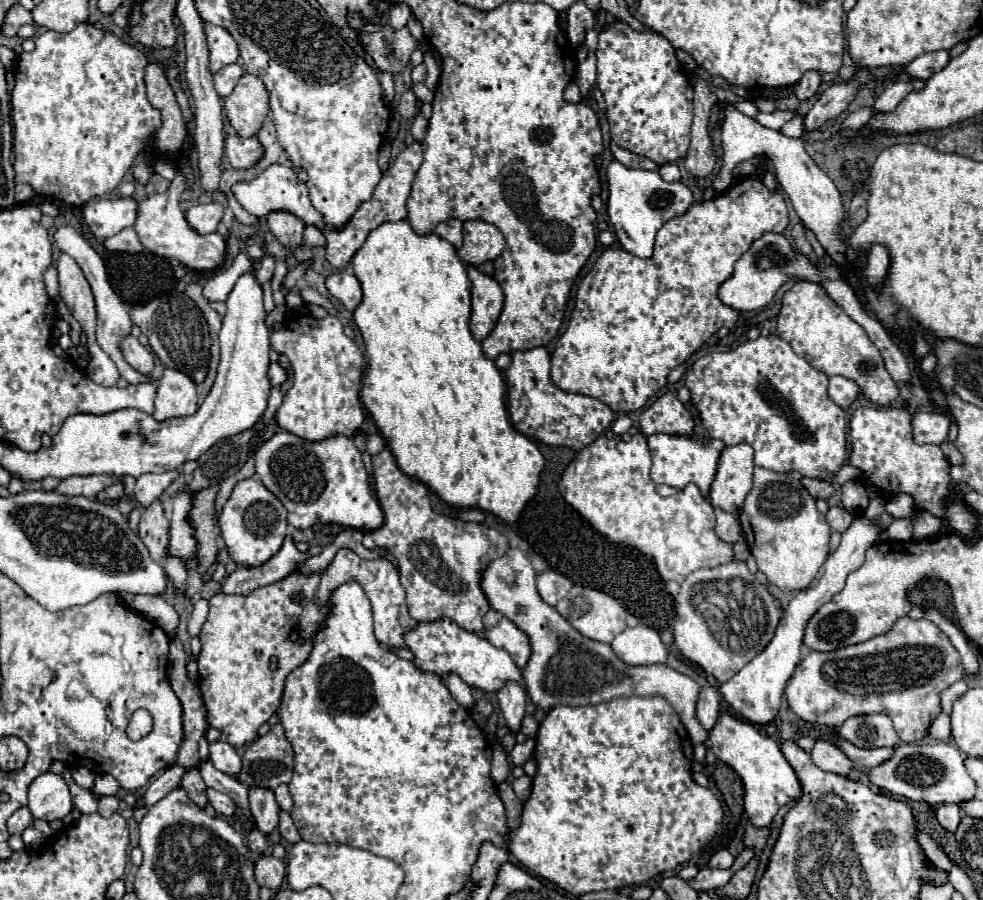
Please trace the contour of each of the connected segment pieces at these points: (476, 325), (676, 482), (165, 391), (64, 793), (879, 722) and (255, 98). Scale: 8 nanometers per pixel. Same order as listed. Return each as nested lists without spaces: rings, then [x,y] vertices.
[[[466,266],[468,276],[472,280],[472,318],[470,318],[470,332],[472,336],[482,342],[494,328],[502,304],[504,304],[504,294],[500,284],[480,272],[474,266]]]
[[[652,434],[648,436],[648,446],[652,454],[652,480],[656,484],[668,484],[672,488],[682,490],[688,484],[696,484],[702,496],[710,502],[710,486],[716,476],[716,466],[720,454],[724,450],[724,442],[720,440],[704,440],[696,434],[678,436],[678,434]]]
[[[166,368],[162,380],[158,382],[154,418],[162,422],[172,416],[190,416],[196,410],[198,410],[196,384],[186,374]]]
[[[40,774],[28,788],[28,808],[34,820],[62,820],[72,810],[72,796],[62,776]]]
[[[886,714],[848,718],[838,732],[858,748],[880,748],[880,746],[892,748],[898,744],[898,734],[894,730],[890,716]]]
[[[246,72],[232,94],[224,98],[224,110],[232,128],[242,138],[254,136],[270,112],[268,92],[264,84],[256,76]]]

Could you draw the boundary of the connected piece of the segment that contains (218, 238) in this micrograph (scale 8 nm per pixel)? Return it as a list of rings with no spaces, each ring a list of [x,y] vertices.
[[[184,176],[176,178],[170,184],[166,194],[152,194],[146,200],[142,200],[138,204],[138,218],[136,218],[134,230],[140,238],[140,242],[144,244],[144,248],[148,248],[150,252],[154,252],[158,256],[176,258],[197,272],[217,270],[223,264],[226,255],[224,236],[218,232],[212,232],[208,236],[200,236],[198,232],[194,232],[188,226],[184,212],[180,210],[180,190],[186,190]]]

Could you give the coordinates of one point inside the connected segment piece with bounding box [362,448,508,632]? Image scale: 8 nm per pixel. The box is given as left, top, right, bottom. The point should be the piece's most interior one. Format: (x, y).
(440, 559)

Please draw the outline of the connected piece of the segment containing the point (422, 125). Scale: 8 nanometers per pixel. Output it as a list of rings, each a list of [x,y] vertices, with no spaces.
[[[418,110],[416,118],[414,118],[414,122],[412,122],[412,130],[410,130],[416,142],[420,142],[420,140],[424,138],[424,134],[426,134],[426,126],[428,126],[428,122],[426,122],[426,118],[422,116],[422,112]]]

